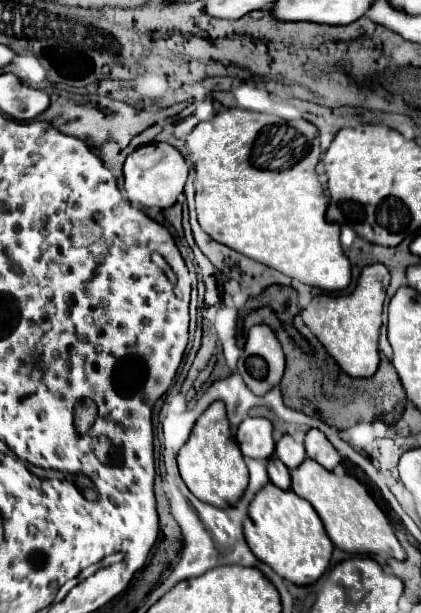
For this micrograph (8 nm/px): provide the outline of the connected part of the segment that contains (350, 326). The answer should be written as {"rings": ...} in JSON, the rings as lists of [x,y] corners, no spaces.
{"rings":[[[368,265],[362,269],[358,285],[350,295],[316,295],[312,303],[300,313],[306,327],[318,337],[318,341],[340,365],[340,369],[350,377],[372,377],[378,369],[378,335],[382,327],[382,307],[388,281],[390,273],[384,265]]]}

